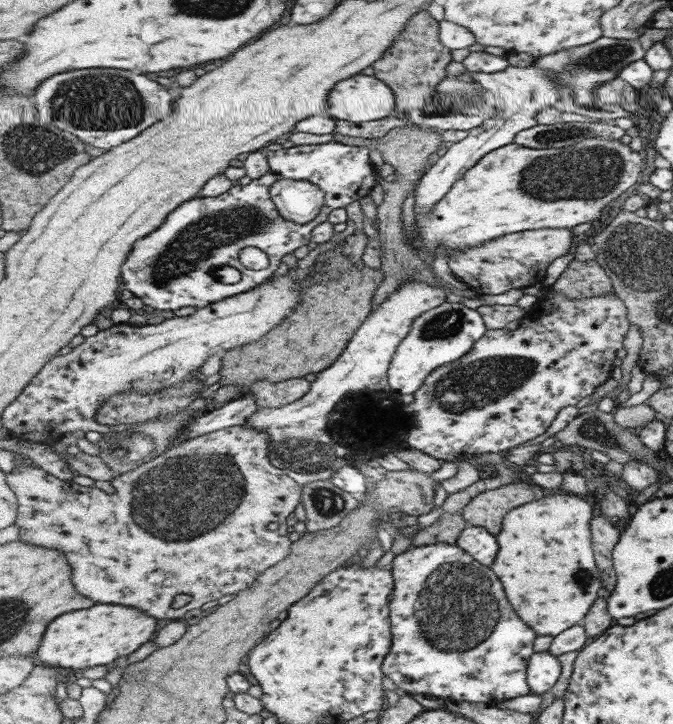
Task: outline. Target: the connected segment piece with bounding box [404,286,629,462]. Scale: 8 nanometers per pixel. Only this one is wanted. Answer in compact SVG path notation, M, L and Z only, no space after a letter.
M553 286L546 288L545 298L538 300L535 308L526 312L516 329L488 331L462 359L429 374L425 385L414 392L415 402L404 407L404 411L414 419L413 427L405 434L405 442L411 449L455 462L485 452L498 453L517 448L545 434L563 408L579 404L585 396L593 395L598 386L608 381L615 352L621 348L623 334L629 326L626 314L627 307L623 307L615 292L599 297L569 299Z

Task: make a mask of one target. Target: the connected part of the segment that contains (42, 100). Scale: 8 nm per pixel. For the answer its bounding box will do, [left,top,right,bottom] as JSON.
[33,70,177,151]

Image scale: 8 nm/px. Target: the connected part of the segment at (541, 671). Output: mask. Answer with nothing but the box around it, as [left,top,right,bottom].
[527,651,562,695]

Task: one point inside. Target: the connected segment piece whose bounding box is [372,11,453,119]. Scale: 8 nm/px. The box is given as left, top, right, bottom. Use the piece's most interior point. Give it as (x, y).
(415, 64)

